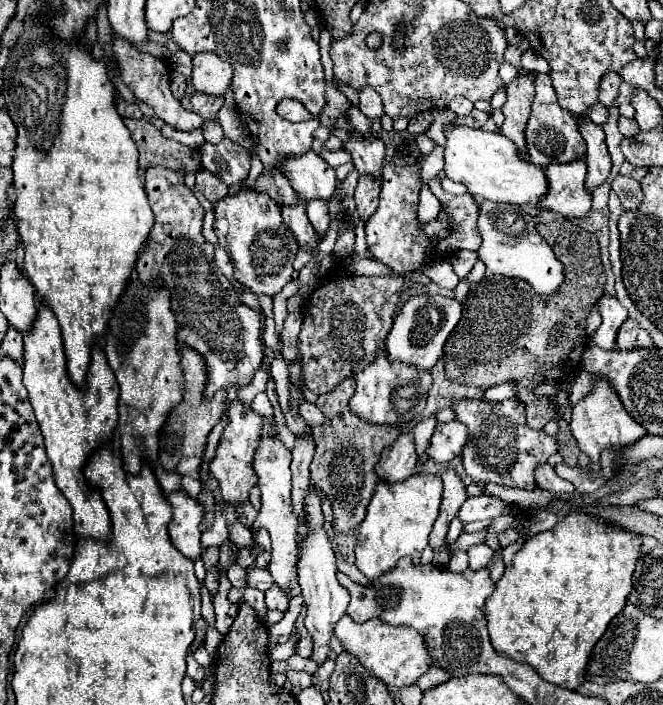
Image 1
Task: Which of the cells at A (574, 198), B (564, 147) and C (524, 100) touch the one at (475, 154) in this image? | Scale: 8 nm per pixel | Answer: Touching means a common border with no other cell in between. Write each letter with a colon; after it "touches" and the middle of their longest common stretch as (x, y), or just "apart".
A: touches (546, 187)
B: touches (535, 164)
C: touches (513, 144)

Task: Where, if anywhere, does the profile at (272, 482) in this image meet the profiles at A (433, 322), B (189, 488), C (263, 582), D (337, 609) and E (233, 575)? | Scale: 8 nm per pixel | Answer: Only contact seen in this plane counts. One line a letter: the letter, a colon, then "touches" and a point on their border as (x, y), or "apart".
A: apart
B: apart
C: touches (271, 575)
D: touches (296, 568)
E: apart

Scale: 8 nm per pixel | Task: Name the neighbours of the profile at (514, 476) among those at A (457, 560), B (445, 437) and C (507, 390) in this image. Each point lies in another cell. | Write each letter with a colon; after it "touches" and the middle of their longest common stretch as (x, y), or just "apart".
A: apart
B: touches (468, 433)
C: touches (496, 401)

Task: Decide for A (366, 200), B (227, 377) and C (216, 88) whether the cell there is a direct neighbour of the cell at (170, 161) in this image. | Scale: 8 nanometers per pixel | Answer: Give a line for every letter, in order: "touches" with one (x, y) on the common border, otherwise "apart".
A: apart
B: touches (165, 168)
C: apart

